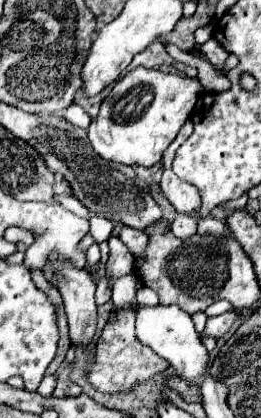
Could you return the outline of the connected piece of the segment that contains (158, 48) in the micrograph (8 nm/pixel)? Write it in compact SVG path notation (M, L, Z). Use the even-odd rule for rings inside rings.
M155 42L153 46L149 46L149 50L143 50L141 54L137 54L127 70L133 70L137 66L145 66L145 68L159 68L163 64L171 64L171 58L165 52L165 46L161 42Z

